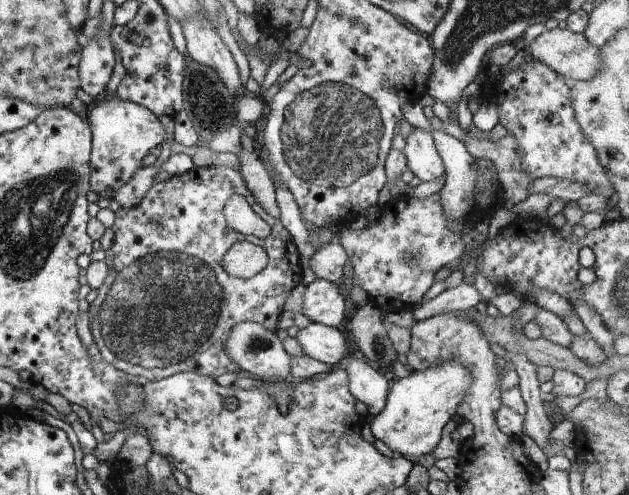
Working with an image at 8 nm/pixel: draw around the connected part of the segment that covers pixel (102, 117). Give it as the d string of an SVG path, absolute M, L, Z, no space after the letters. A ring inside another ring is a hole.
M106 94L90 107L87 120L92 132L92 151L90 156L90 190L101 198L113 199L115 191L120 189L133 175L136 168L142 167L141 159L148 153L157 151L163 140L172 140L173 134L167 134L164 124L155 114L144 106L123 101L119 97Z

